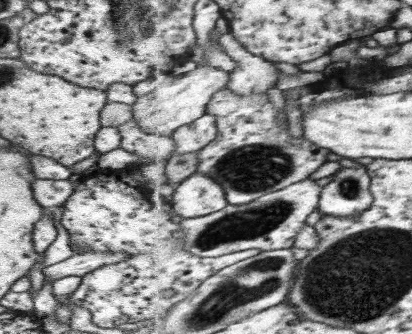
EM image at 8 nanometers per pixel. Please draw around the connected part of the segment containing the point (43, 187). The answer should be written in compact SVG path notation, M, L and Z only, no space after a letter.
M34 178L31 184L34 200L44 209L54 209L65 203L74 187L69 179L52 180Z

